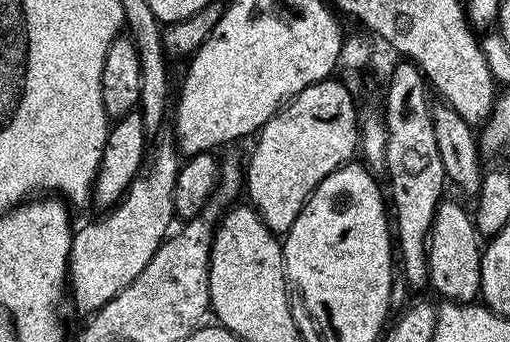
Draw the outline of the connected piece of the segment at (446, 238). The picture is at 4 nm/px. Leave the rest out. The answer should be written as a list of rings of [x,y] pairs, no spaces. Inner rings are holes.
[[[441,201],[428,237],[428,279],[443,301],[471,305],[480,295],[482,235],[471,213],[456,202]]]

